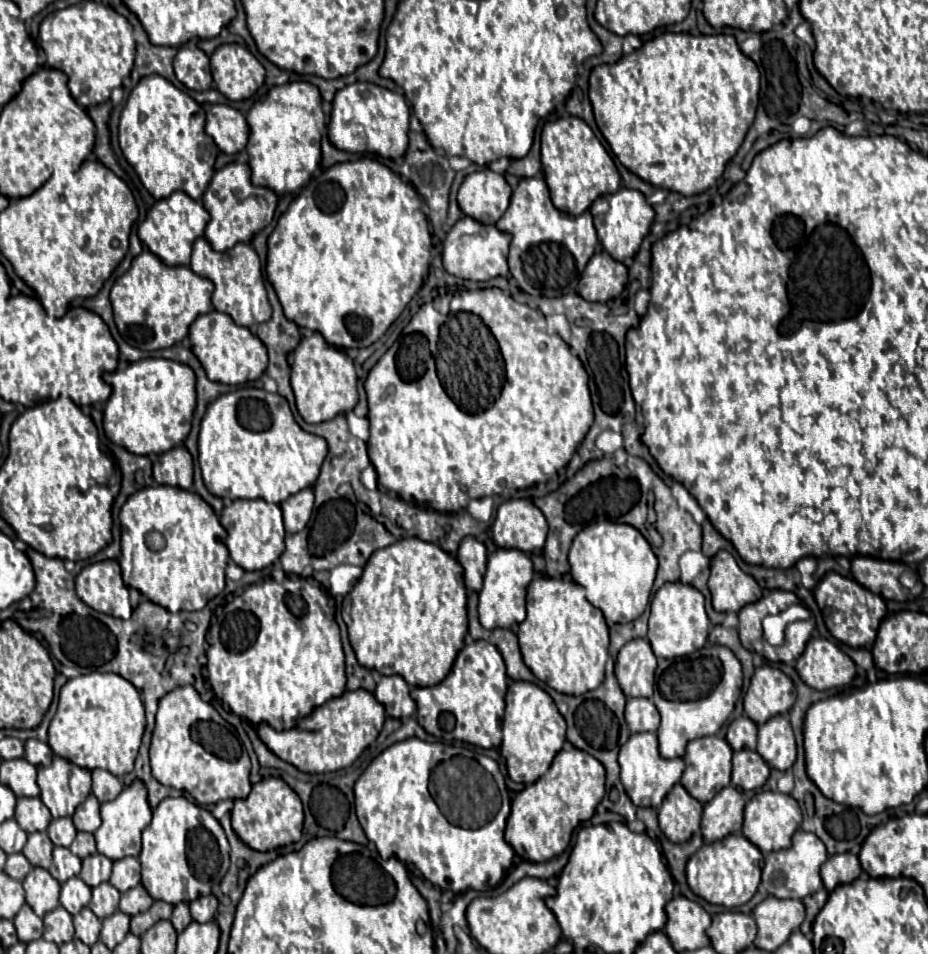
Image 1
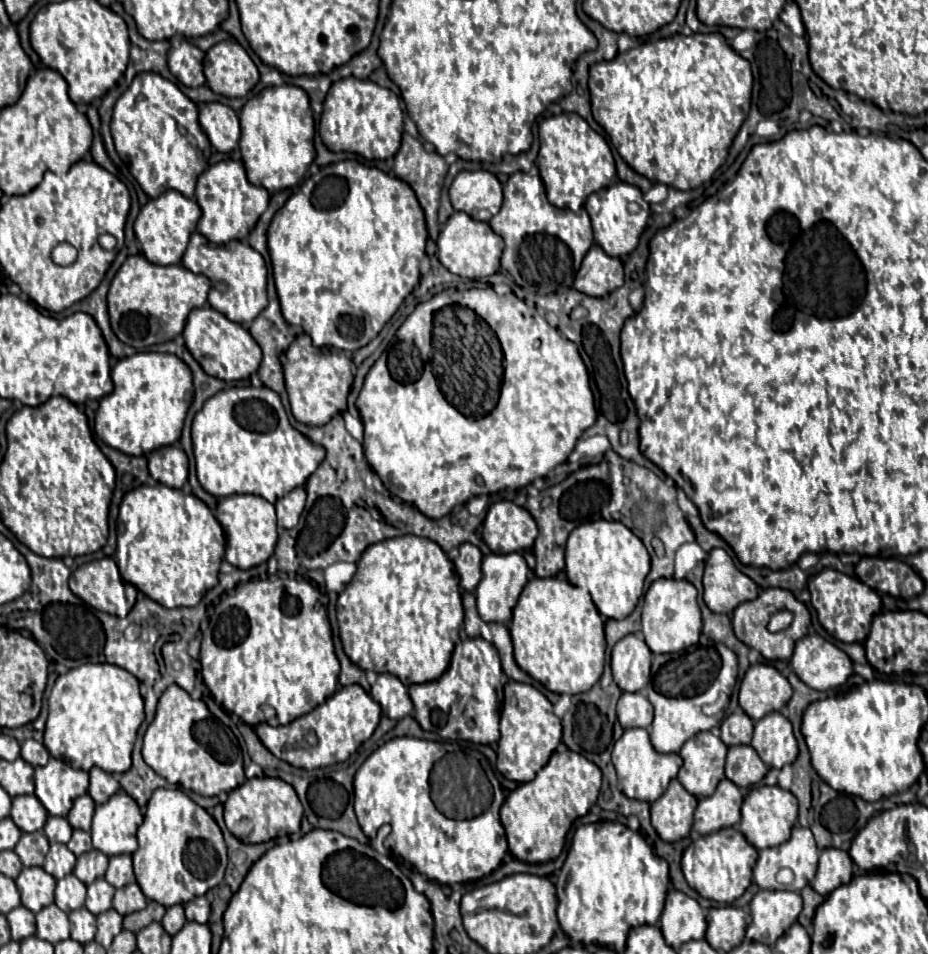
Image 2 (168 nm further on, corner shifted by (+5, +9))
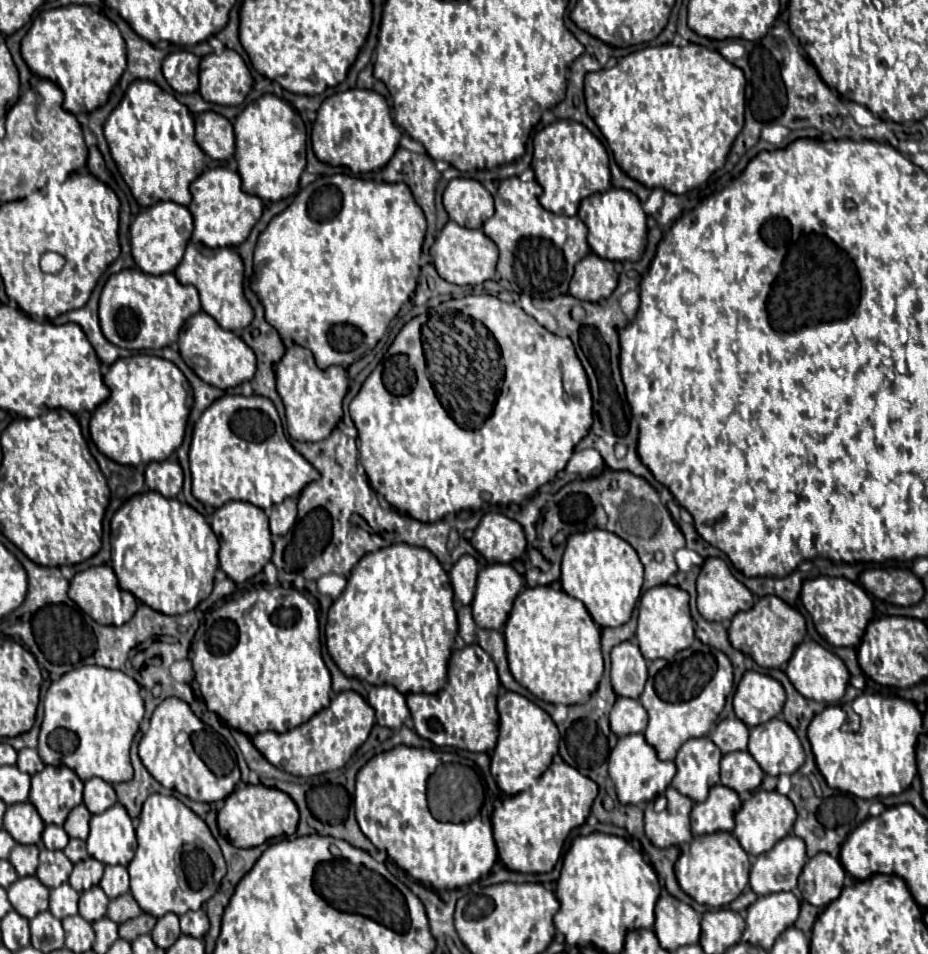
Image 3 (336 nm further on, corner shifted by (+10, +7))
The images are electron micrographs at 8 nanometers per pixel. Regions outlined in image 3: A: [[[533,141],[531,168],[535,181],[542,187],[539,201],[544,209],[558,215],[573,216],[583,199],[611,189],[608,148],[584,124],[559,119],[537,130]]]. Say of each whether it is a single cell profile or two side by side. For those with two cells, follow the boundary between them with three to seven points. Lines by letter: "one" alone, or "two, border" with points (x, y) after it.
A: one

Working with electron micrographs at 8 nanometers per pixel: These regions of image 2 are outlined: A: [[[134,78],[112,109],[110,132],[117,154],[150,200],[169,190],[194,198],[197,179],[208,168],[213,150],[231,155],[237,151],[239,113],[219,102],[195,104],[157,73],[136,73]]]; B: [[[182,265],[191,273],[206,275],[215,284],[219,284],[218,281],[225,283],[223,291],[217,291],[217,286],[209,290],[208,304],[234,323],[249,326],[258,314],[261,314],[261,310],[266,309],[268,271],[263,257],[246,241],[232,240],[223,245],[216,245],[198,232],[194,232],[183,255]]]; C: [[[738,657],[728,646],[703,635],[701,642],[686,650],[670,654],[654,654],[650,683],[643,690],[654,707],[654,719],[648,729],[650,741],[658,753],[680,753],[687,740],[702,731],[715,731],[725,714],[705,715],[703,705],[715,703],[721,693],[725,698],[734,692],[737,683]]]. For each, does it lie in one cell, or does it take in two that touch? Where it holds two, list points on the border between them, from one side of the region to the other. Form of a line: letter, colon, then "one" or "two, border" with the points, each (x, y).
A: two, border (199, 105), (197, 108), (198, 125), (203, 130), (213, 149)
B: one
C: one

